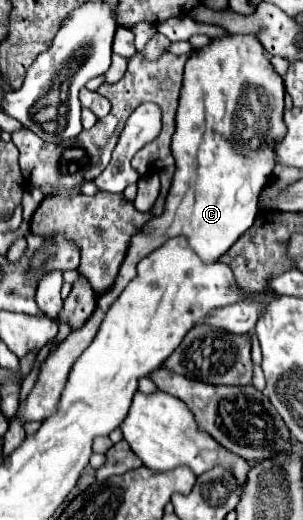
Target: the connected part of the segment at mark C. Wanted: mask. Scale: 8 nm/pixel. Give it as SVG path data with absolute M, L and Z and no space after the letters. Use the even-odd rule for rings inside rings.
M226 33L224 37L212 37L206 47L194 49L190 53L190 59L186 61L184 85L182 85L180 105L178 105L178 115L176 115L176 131L172 135L172 155L176 159L176 173L174 173L174 181L164 203L164 211L160 217L152 217L152 221L148 221L130 239L126 257L120 265L114 285L104 295L98 297L96 309L88 317L88 321L80 329L70 333L40 365L40 373L34 383L34 389L30 391L26 401L20 403L18 413L16 413L22 419L22 425L30 421L42 423L50 415L56 413L58 401L60 401L60 395L62 395L62 389L66 385L72 365L82 355L82 351L92 343L106 311L110 309L110 303L118 299L118 295L136 275L136 265L140 259L144 259L150 251L162 247L172 237L186 237L192 249L196 251L196 255L204 263L210 265L210 263L216 263L246 229L250 229L250 225L254 223L260 211L258 209L260 191L266 187L266 181L270 179L270 173L274 167L274 141L286 133L282 113L284 113L284 81L274 69L274 65L270 63L268 53L262 49L258 35Z

